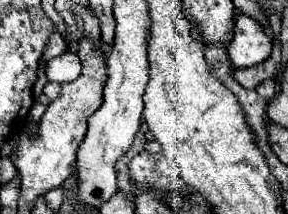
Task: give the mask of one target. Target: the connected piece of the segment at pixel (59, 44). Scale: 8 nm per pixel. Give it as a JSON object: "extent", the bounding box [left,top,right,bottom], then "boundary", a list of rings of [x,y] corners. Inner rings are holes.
{"extent":[42,30,66,64],"boundary":[[[55,30],[52,34],[52,37],[50,37],[49,44],[42,58],[45,61],[45,64],[47,64],[50,59],[61,55],[62,53],[64,53],[64,51],[66,51],[66,43],[58,30]]]}

